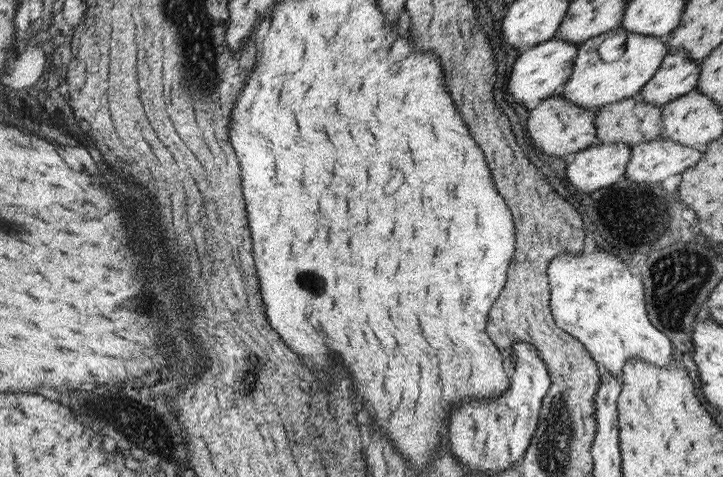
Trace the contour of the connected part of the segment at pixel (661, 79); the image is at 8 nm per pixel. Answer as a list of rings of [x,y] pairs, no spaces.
[[[675,49],[662,58],[655,74],[637,93],[640,99],[655,106],[663,106],[670,100],[683,96],[696,88],[700,63],[691,60],[685,51]]]

